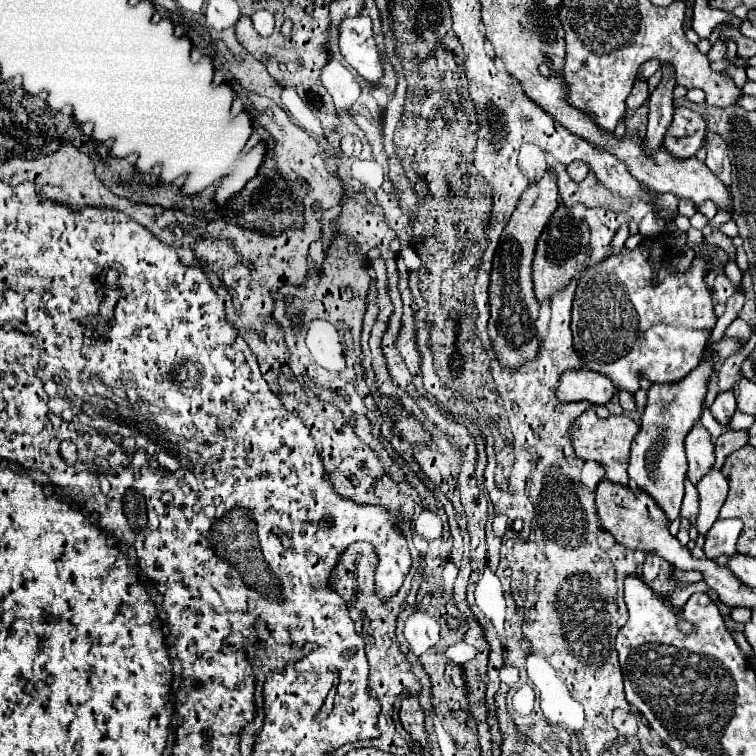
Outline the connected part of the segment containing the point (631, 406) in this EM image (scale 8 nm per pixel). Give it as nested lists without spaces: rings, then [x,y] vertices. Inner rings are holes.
[[[619,390],[617,398],[619,398],[619,404],[621,404],[621,408],[623,408],[625,412],[635,412],[635,396],[633,396],[631,392]]]

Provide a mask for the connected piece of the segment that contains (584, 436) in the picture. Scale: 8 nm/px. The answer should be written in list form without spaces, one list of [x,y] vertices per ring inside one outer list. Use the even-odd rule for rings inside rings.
[[[589,408],[573,422],[569,430],[569,438],[571,438],[575,454],[581,460],[593,460],[605,468],[605,480],[627,486],[629,484],[629,478],[627,478],[629,448],[637,432],[639,432],[639,426],[629,416],[609,416],[607,420],[599,420],[595,412]]]

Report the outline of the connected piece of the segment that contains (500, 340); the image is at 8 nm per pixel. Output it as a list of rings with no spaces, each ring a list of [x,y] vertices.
[[[547,172],[539,182],[531,184],[523,192],[517,208],[513,210],[499,238],[499,248],[495,252],[491,278],[489,278],[491,316],[489,316],[487,332],[493,342],[495,356],[503,368],[521,368],[537,356],[539,342],[537,342],[535,322],[539,316],[539,302],[533,296],[531,262],[535,254],[535,242],[539,240],[539,234],[547,226],[557,206],[559,206],[557,178],[553,172]]]

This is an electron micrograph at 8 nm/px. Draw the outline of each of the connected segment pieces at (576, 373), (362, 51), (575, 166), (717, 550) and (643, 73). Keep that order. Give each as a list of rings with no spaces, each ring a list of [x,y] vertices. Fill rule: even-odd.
[[[581,368],[581,370],[565,370],[559,378],[559,386],[555,390],[561,402],[579,402],[587,400],[593,404],[605,404],[613,396],[613,384],[607,376]]]
[[[347,16],[341,20],[339,50],[347,64],[367,82],[377,82],[383,76],[381,60],[373,42],[371,20],[367,16]]]
[[[571,162],[571,164],[567,166],[567,172],[569,172],[569,178],[571,178],[573,182],[581,182],[581,180],[585,180],[585,176],[589,174],[589,166],[587,166],[585,162]]]
[[[733,518],[733,520],[717,520],[707,538],[705,538],[705,554],[709,560],[717,560],[721,556],[731,556],[735,554],[735,542],[739,538],[739,532],[743,530],[743,522]]]
[[[651,60],[651,62],[645,62],[641,68],[639,68],[639,72],[637,72],[637,80],[649,80],[657,70],[659,70],[659,62],[655,62],[655,60]]]

